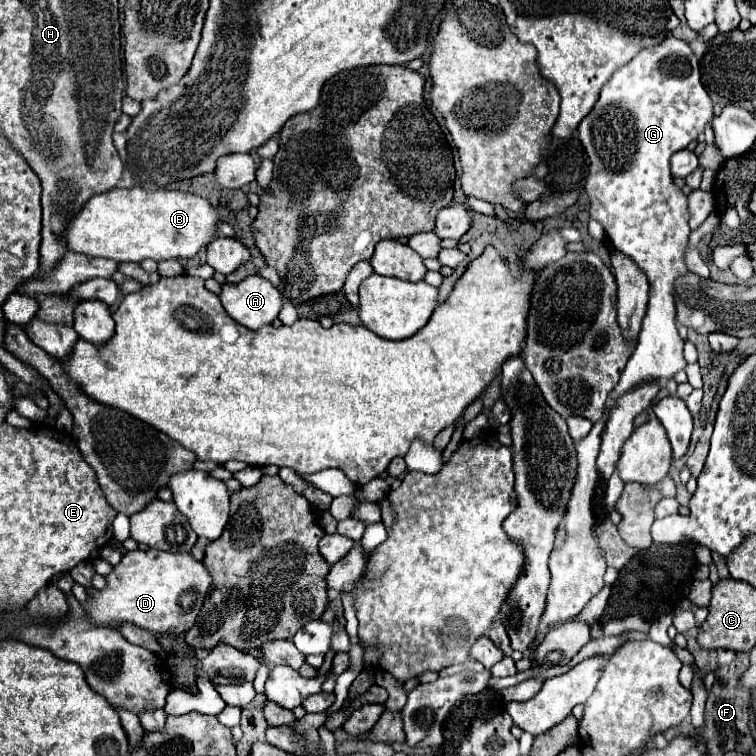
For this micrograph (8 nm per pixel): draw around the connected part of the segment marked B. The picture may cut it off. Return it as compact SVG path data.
M142 187L112 189L94 195L82 207L74 223L68 225L64 241L70 251L90 257L108 257L120 263L140 263L144 259L190 259L216 237L218 223L218 213L210 201L200 195L166 189L144 191Z

